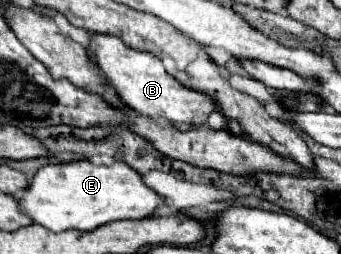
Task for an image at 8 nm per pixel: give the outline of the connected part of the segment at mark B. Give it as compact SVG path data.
M90 35L86 55L106 77L106 83L118 93L120 101L140 115L164 117L178 127L188 127L188 125L204 125L208 121L208 115L218 109L212 97L192 91L182 83L178 83L172 75L168 75L158 57L154 57L152 53L136 51L124 45L118 37Z

